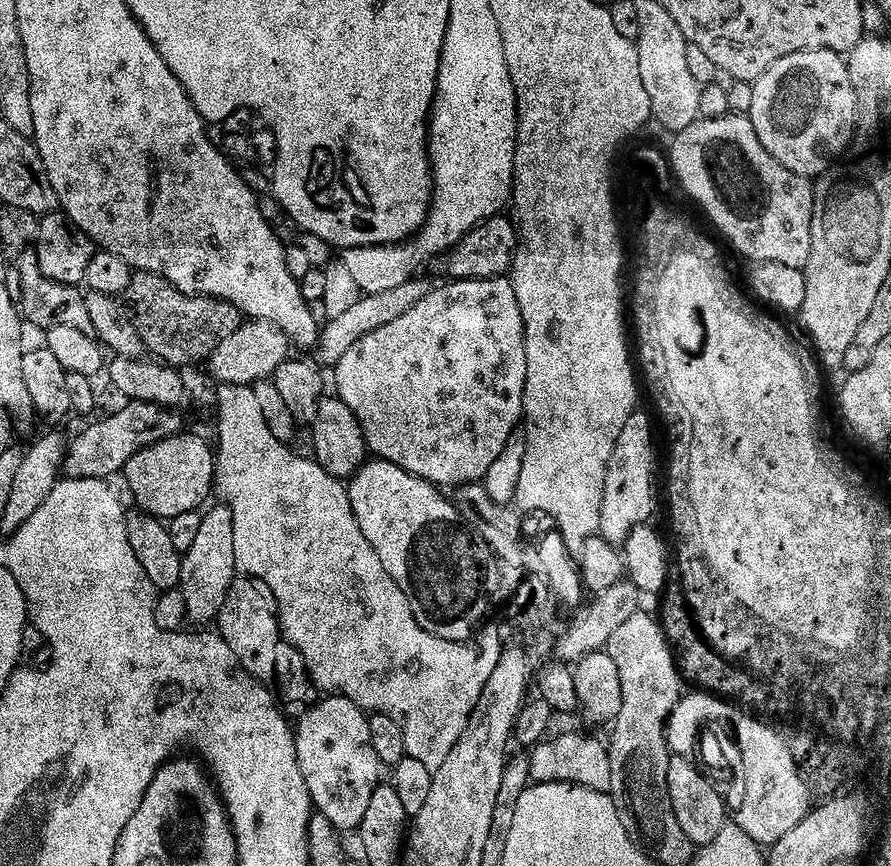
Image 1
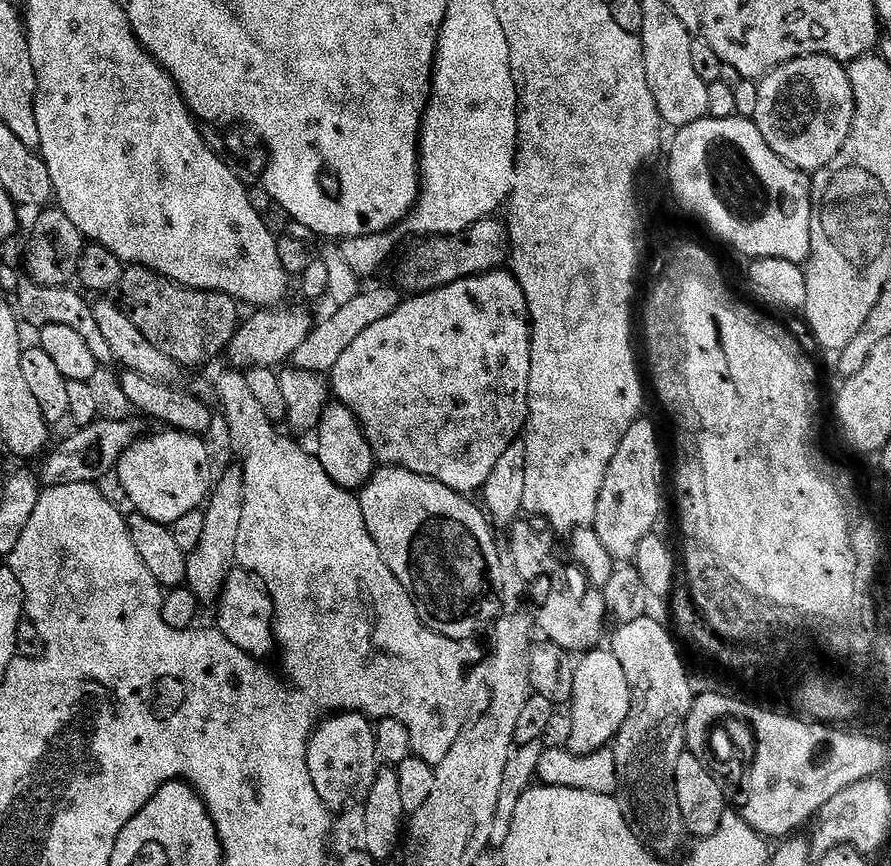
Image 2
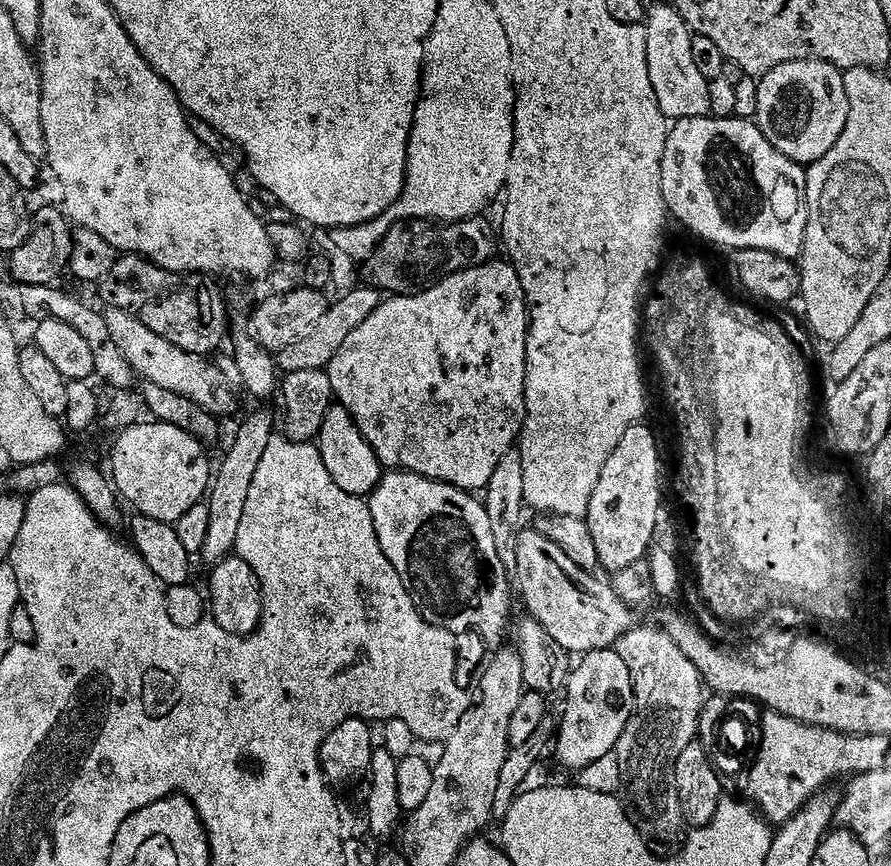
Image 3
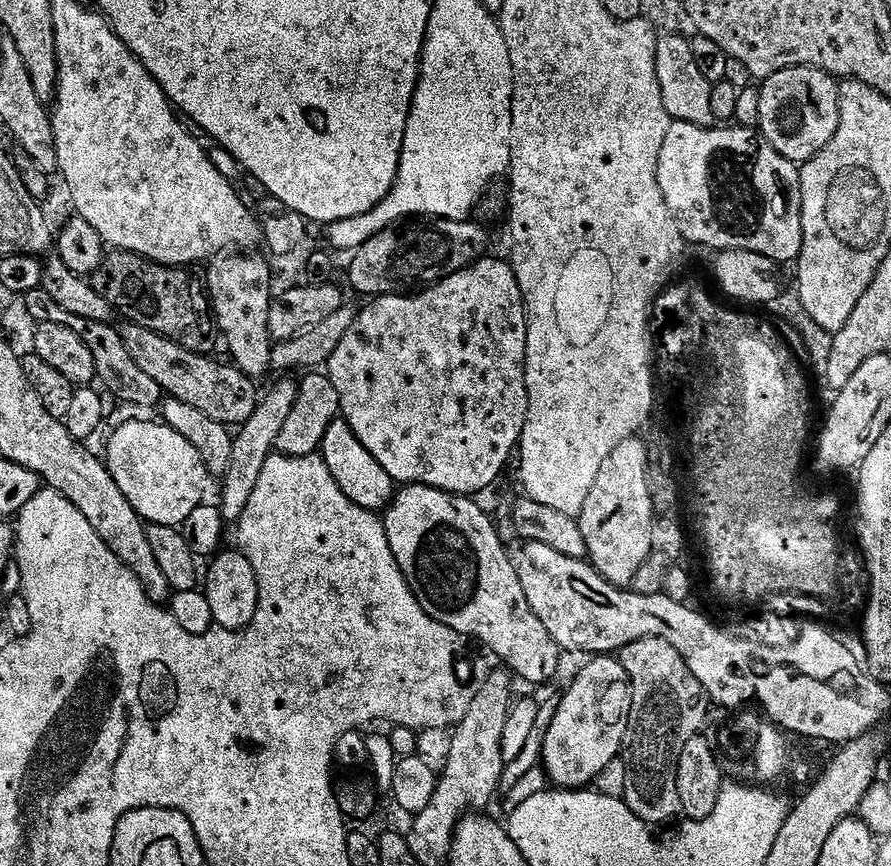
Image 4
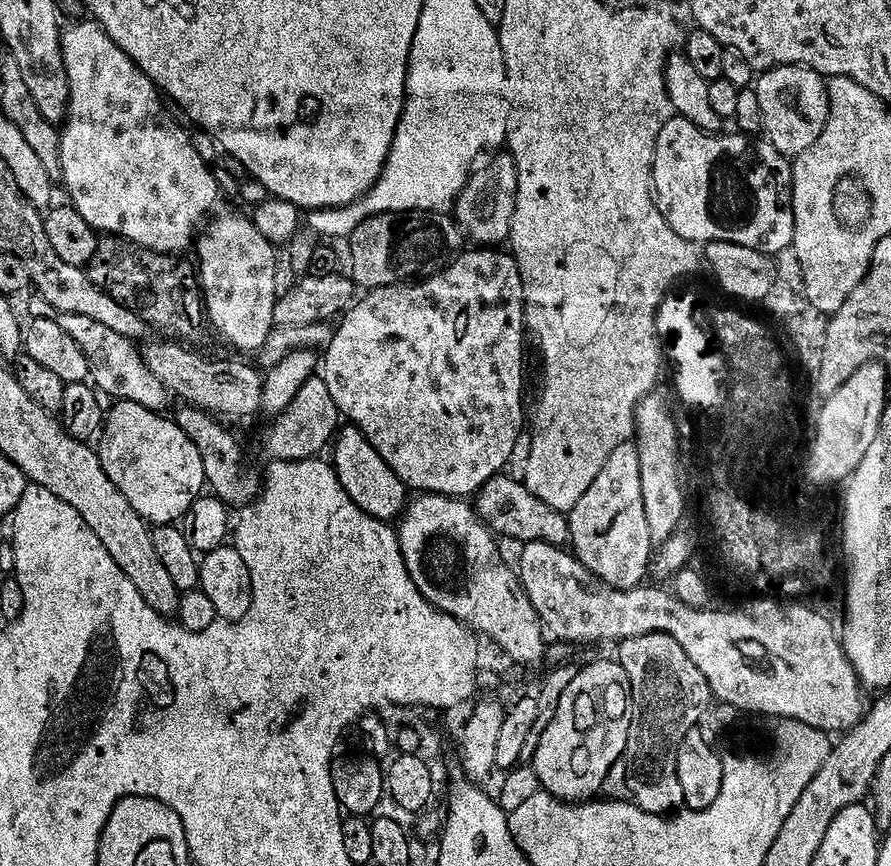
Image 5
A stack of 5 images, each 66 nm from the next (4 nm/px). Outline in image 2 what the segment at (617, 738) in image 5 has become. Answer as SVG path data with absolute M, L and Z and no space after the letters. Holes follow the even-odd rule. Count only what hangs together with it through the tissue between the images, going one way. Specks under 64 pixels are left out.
M589 650L579 657L575 665L572 729L568 732L567 747L578 754L590 754L599 748L609 747L622 730L622 722L630 714L632 695L630 682L626 682L626 670L611 650Z

